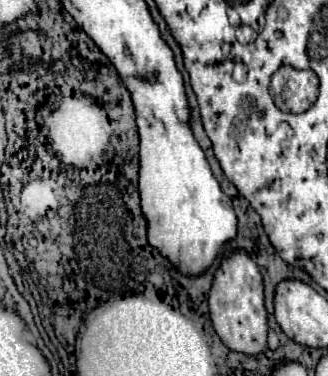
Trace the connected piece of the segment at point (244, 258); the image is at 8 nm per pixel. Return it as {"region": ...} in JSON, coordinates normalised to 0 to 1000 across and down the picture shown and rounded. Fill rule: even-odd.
{"region":[[[710,670],[704,681],[674,691],[674,707],[655,723],[655,750],[643,761],[631,809],[649,872],[698,931],[753,947],[790,947],[820,926],[814,920],[820,862],[808,824],[802,739],[790,729],[784,702],[747,670]]]}

